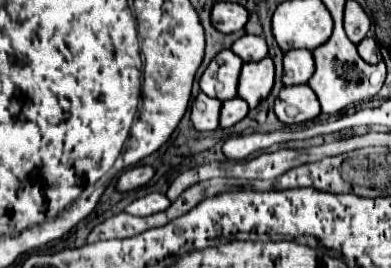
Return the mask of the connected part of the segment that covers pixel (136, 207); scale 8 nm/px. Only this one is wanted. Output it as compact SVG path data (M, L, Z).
M149 193L141 199L135 199L125 207L125 213L135 215L135 217L147 217L153 213L159 213L169 207L169 199L163 193Z

